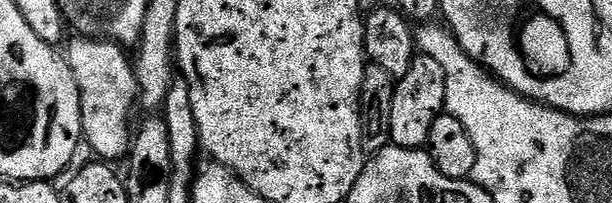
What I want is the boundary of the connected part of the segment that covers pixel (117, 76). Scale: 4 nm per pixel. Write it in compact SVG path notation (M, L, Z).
M76 35L71 45L66 45L65 59L77 82L81 102L83 140L103 162L122 161L131 151L133 124L131 111L136 111L139 83L129 56L118 44L110 40L92 40L90 36Z

